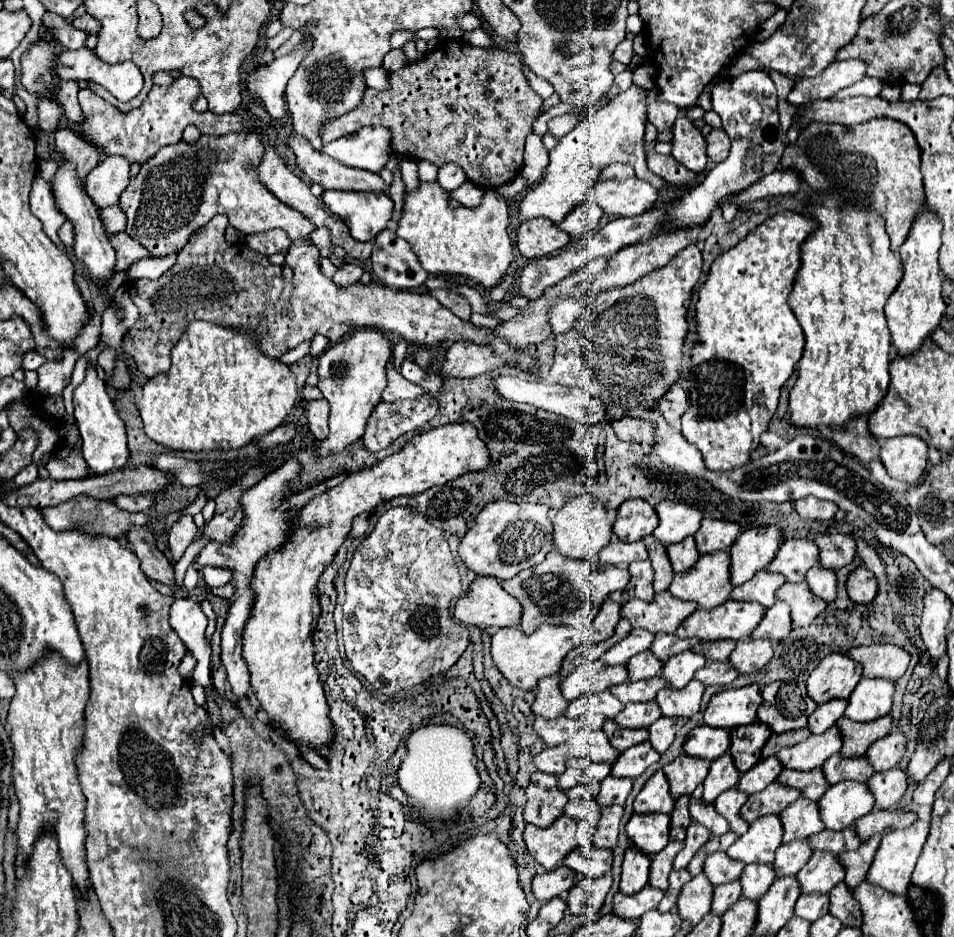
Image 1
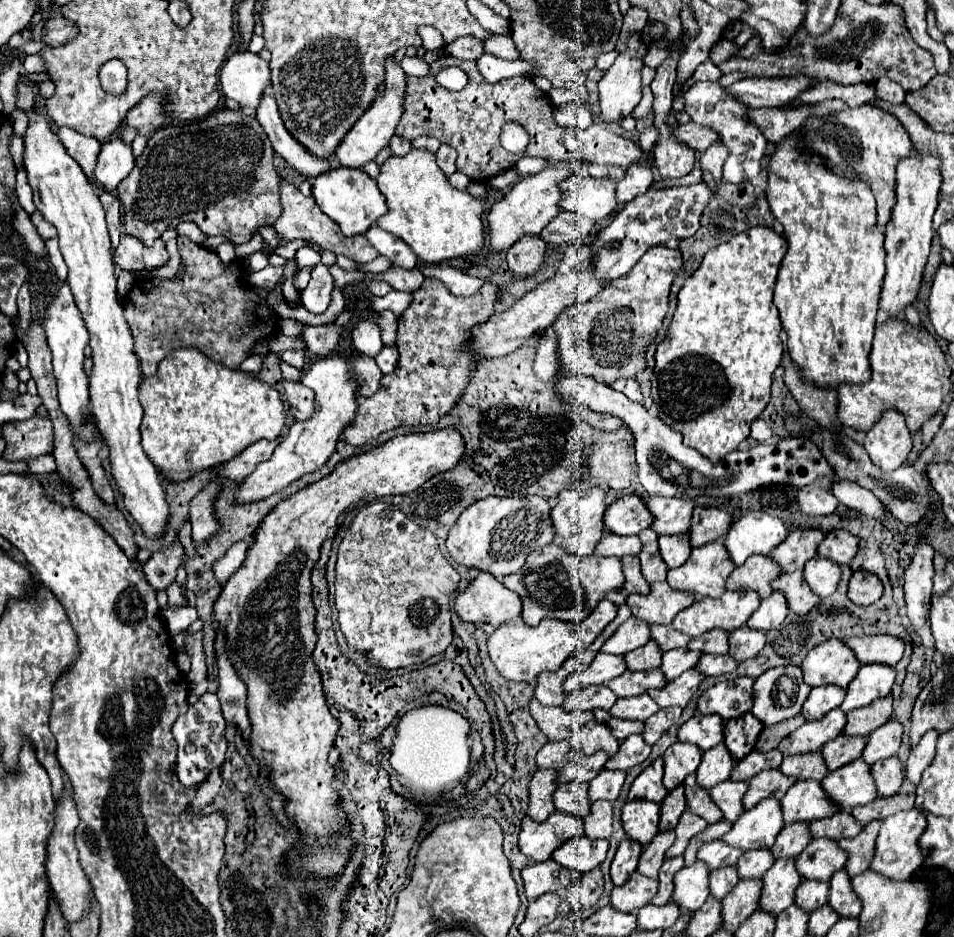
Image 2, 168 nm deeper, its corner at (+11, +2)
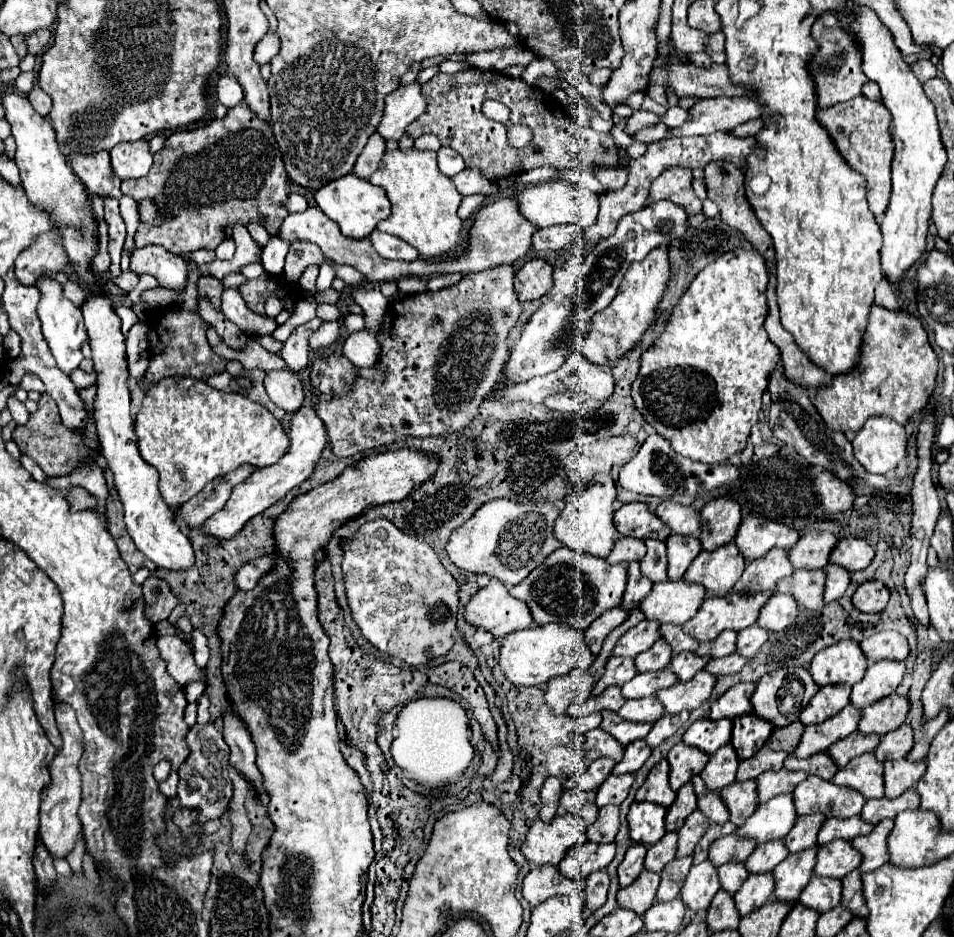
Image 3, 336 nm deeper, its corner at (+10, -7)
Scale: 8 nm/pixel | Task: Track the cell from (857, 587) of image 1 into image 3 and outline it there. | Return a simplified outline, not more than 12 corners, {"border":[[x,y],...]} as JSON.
{"border":[[866,580],[852,602],[860,612],[882,612],[890,592],[882,582]]}

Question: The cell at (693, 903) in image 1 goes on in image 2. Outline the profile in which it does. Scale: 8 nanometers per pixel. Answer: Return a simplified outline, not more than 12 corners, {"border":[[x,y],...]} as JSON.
{"border":[[703,861],[675,877],[673,901],[697,911],[709,897]]}

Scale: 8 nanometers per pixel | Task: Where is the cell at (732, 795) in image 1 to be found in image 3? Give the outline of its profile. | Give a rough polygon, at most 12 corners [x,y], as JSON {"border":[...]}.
{"border":[[756,782],[720,790],[730,822],[742,826],[758,806]]}

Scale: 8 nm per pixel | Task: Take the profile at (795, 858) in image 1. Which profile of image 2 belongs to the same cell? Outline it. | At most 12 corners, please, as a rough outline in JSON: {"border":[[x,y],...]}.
{"border":[[805,821],[785,825],[775,859],[797,857],[811,841]]}

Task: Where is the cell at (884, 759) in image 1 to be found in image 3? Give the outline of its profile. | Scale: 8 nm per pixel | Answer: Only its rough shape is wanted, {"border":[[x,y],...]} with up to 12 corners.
{"border":[[908,724],[880,738],[878,762],[898,760],[912,750]]}

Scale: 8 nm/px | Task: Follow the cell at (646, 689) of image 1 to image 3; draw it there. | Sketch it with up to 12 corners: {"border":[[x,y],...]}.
{"border":[[674,672],[636,674],[622,686],[624,698],[654,696],[676,684]]}

